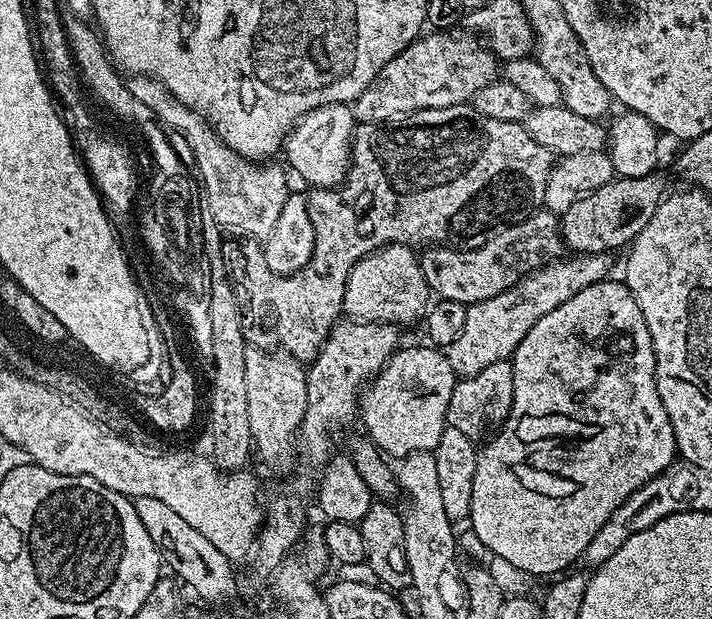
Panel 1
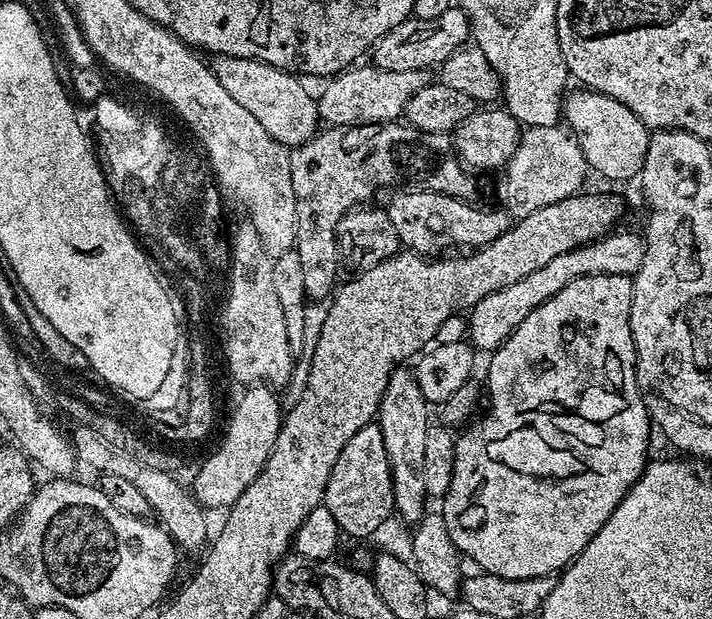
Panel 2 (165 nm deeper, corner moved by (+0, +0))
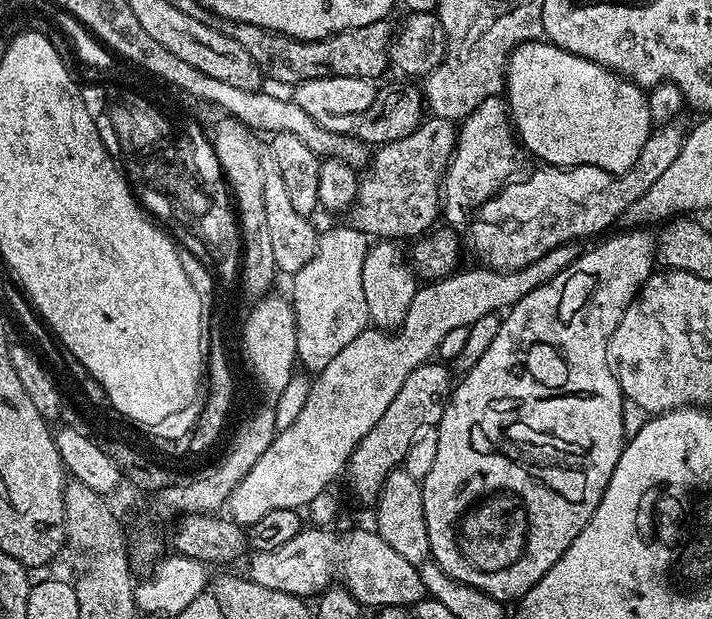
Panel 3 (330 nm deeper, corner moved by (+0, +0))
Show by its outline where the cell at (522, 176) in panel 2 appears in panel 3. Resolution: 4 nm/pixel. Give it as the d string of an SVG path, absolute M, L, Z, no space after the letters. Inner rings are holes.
M486 97L459 125L452 161L444 171L443 219L448 219L445 221L452 226L467 225L476 209L482 207L517 175L516 159L519 156L522 156L522 148L512 127L505 97Z

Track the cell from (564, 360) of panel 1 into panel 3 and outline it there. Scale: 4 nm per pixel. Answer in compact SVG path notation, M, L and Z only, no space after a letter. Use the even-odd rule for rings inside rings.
M648 230L626 231L628 232L610 240L601 239L597 248L592 248L589 252L583 251L569 268L562 270L562 274L538 286L538 290L530 290L526 298L518 301L513 308L507 309L506 315L500 321L498 334L494 334L494 342L486 346L486 354L482 354L482 358L478 358L478 362L474 362L474 366L463 373L461 380L459 377L440 423L436 425L438 451L434 466L420 485L422 510L426 514L426 534L430 534L431 559L450 578L468 587L477 588L498 601L519 601L521 596L525 596L541 580L546 570L550 570L550 566L554 566L554 562L558 562L558 558L562 558L562 554L570 550L570 542L574 542L574 538L582 534L594 510L598 510L602 494L610 482L610 474L614 474L618 458L624 449L626 401L624 391L621 390L618 378L612 373L612 366L608 362L608 343L618 322L622 322L626 306L630 306L632 299L640 293L640 287L653 275L652 264L654 265L656 255L653 233L648 233Z

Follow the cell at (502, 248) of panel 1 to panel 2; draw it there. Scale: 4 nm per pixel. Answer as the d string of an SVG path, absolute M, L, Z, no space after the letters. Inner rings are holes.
M396 190L391 193L388 204L386 203L386 211L390 222L394 222L394 230L398 230L398 238L401 245L409 252L417 252L419 256L429 258L439 257L441 254L447 253L455 244L461 244L461 249L475 250L481 248L484 244L494 242L494 238L498 238L502 234L506 234L506 230L512 227L514 217L506 211L505 208L493 206L493 208L475 208L472 202L458 196L448 196L444 192L434 192L431 190Z

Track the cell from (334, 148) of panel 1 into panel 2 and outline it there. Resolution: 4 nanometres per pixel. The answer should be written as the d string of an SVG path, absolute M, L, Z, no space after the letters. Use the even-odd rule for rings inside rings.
M213 55L210 60L212 72L226 88L226 94L239 102L245 110L250 110L258 122L280 144L295 146L305 144L317 135L318 104L312 96L299 84L297 77L282 68L270 66L265 60L238 58L237 56Z

